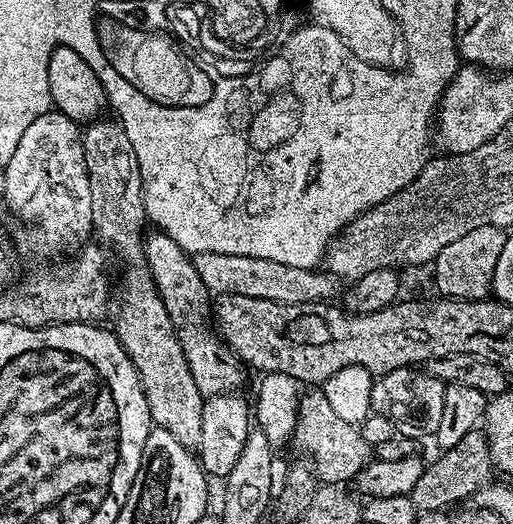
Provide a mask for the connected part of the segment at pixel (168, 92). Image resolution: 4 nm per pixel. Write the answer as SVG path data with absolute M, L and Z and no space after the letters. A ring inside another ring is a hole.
M103 22L101 24L101 38L103 38L105 46L113 48L111 58L115 62L115 66L133 84L137 84L143 92L147 92L149 96L155 96L157 100L183 106L183 98L191 94L191 88L203 86L205 76L202 76L200 70L191 68L190 62L182 59L180 52L177 52L165 36L141 35L139 32L125 34L120 30L111 29ZM117 38L119 38L119 52L117 52Z

